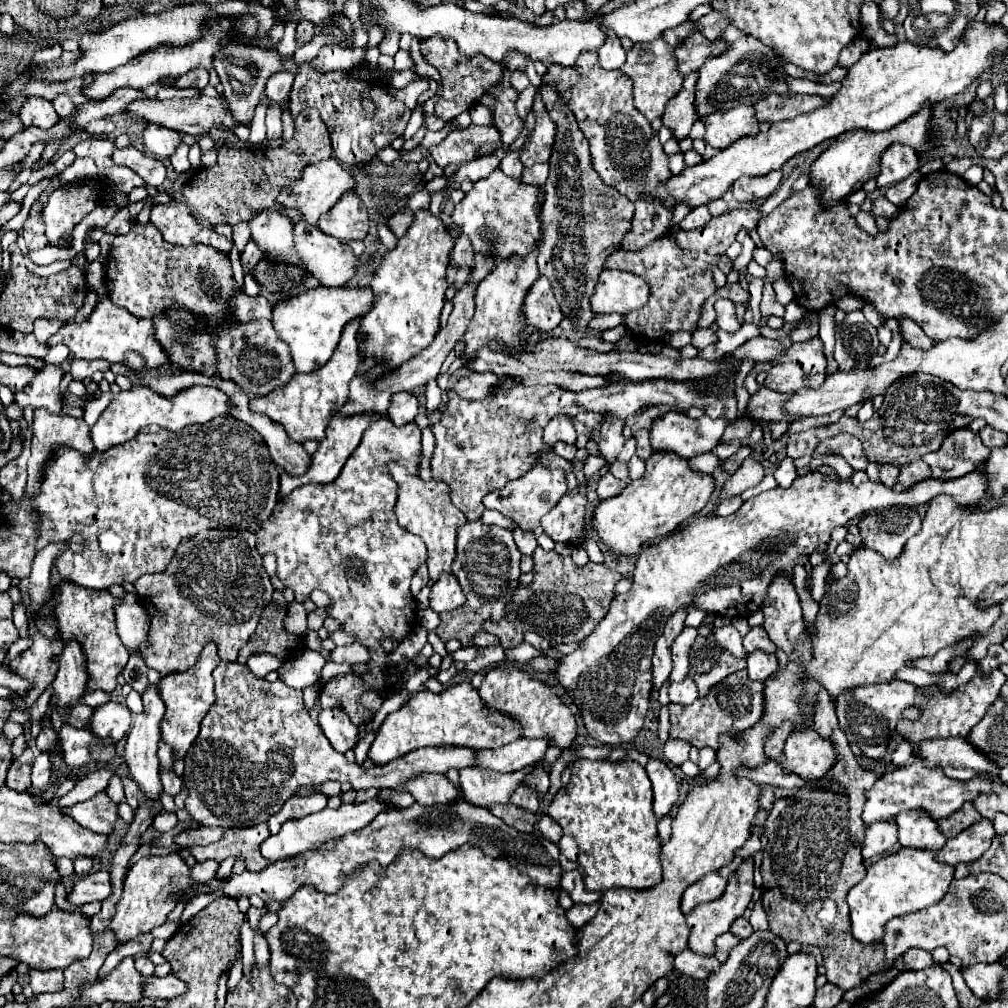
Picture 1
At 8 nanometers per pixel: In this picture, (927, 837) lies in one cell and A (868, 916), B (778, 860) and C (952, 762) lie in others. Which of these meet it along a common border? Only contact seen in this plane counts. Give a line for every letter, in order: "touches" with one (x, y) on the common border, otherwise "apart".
A: touches (919, 849)
B: apart
C: apart

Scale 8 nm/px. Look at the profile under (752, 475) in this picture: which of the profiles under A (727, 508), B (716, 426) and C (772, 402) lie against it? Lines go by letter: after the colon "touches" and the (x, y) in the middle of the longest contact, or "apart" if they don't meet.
A: touches (730, 496)
B: apart
C: apart

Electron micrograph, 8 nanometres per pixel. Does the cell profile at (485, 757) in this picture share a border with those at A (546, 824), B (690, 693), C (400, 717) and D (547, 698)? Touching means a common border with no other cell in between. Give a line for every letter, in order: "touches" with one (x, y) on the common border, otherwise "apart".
A: apart
B: apart
C: touches (499, 746)
D: touches (537, 737)

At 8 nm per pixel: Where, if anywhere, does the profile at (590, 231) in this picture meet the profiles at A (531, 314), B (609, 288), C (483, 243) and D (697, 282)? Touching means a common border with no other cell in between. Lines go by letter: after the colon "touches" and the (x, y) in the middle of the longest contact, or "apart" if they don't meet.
A: touches (553, 294)
B: touches (594, 292)
C: touches (539, 219)
D: touches (608, 257)

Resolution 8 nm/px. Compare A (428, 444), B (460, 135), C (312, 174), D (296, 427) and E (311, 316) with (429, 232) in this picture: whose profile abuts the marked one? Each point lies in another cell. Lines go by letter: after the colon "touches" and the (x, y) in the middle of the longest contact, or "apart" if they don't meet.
A: apart
B: apart
C: apart
D: touches (358, 341)
E: touches (374, 303)

